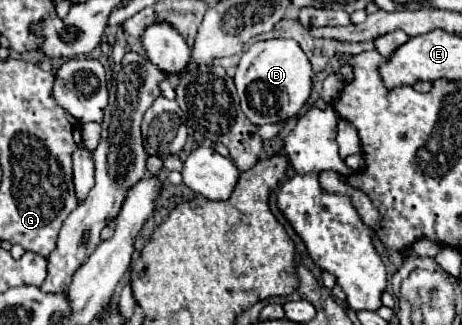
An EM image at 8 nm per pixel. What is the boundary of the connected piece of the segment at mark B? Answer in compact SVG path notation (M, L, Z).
M295 40L255 42L243 56L235 72L235 86L241 96L241 108L255 124L279 124L299 114L311 94L313 68Z

